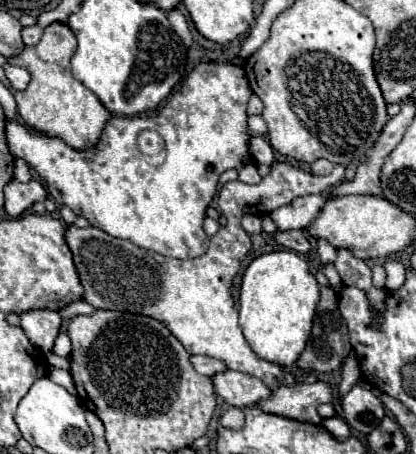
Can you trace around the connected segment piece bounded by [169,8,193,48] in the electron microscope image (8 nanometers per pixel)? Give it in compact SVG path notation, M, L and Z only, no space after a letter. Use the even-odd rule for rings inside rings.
M171 10L169 12L169 22L171 22L171 26L173 26L173 30L179 34L179 38L183 40L183 44L187 46L187 48L191 48L191 44L193 44L193 40L191 40L191 32L189 32L189 24L187 24L187 18L179 12L179 10Z

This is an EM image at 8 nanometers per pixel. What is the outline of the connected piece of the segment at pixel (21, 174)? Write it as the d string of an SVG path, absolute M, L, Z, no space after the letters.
M21 158L15 160L15 180L19 180L19 182L29 182L31 180L31 170Z

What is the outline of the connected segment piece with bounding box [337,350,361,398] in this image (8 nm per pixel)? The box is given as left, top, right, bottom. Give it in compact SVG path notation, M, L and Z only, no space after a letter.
M353 350L353 352L347 356L345 364L343 364L343 378L341 378L339 386L337 386L339 398L343 398L343 396L355 386L355 382L357 382L359 376L361 376L361 368L359 368L359 360L357 360L357 352Z

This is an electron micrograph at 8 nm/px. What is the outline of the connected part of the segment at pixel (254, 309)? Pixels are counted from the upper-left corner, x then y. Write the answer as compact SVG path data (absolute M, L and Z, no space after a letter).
M278 250L255 258L243 274L239 298L239 324L247 344L261 360L293 366L309 340L317 302L319 284L302 255Z

